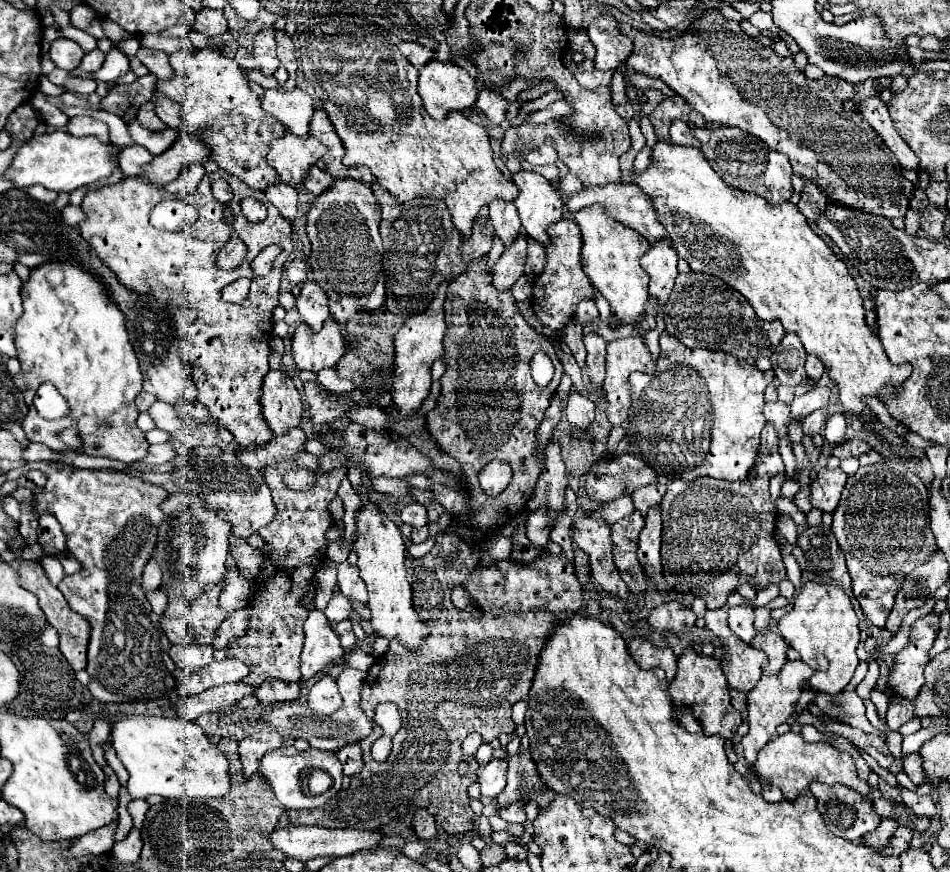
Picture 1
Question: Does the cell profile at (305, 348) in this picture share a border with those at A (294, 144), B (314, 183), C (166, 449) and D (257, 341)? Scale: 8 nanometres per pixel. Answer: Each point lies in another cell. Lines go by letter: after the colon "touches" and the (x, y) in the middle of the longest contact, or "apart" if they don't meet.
A: apart
B: apart
C: apart
D: apart

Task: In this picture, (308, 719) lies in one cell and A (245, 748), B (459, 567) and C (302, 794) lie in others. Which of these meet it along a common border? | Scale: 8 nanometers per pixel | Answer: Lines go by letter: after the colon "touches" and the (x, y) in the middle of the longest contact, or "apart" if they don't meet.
A: touches (282, 736)
B: touches (363, 712)
C: touches (323, 749)

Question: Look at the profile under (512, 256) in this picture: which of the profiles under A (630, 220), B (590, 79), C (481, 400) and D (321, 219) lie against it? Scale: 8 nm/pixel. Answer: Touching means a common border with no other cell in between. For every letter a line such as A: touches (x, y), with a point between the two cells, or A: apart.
A: apart
B: apart
C: touches (494, 285)
D: apart

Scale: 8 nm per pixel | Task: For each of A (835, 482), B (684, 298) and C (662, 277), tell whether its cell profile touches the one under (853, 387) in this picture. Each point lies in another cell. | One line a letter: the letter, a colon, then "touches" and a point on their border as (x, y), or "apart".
A: apart
B: touches (742, 296)
C: touches (673, 248)

